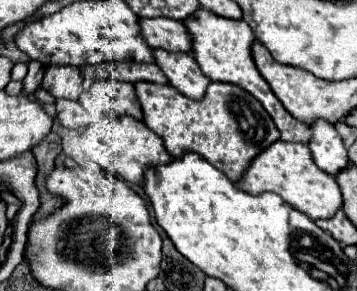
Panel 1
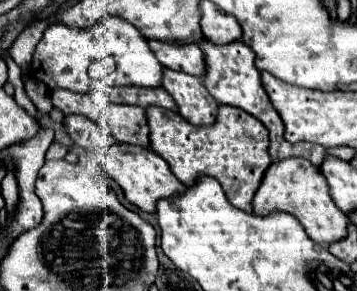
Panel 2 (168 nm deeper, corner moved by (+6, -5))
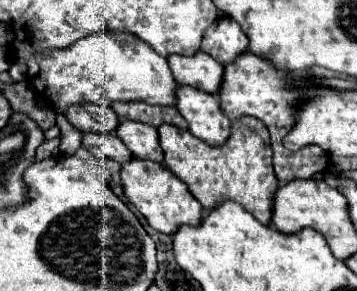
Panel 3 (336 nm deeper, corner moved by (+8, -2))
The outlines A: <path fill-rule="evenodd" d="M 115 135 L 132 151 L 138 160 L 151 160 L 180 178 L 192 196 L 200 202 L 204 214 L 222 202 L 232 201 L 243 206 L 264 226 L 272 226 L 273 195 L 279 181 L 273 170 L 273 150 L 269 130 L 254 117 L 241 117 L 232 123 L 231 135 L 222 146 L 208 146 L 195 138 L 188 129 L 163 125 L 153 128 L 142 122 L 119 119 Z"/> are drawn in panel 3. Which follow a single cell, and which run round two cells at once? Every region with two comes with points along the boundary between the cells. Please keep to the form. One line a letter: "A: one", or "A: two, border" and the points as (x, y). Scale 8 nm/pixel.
A: two, border (157, 128), (158, 140), (163, 151), (165, 165)

